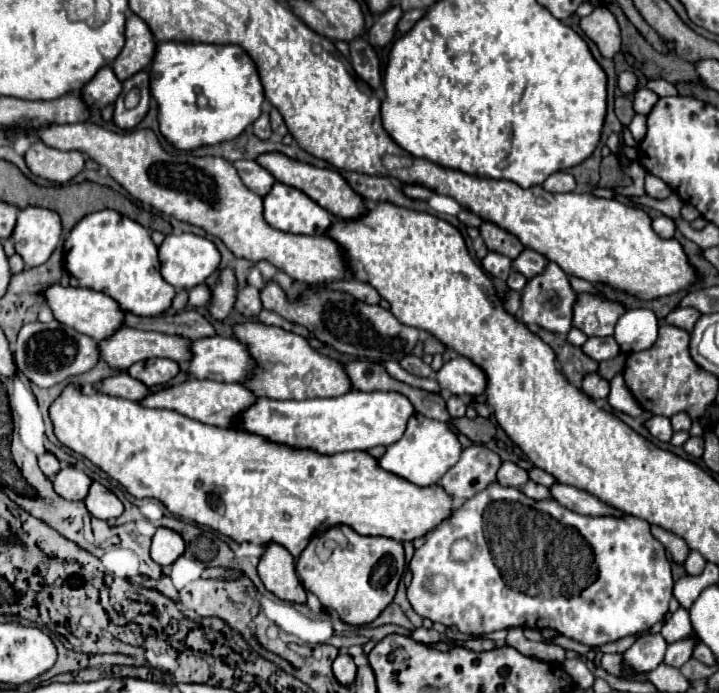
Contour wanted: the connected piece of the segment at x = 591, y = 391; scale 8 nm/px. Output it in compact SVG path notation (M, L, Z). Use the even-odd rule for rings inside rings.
M586 374L582 380L582 390L594 400L604 400L610 394L610 384L600 374Z

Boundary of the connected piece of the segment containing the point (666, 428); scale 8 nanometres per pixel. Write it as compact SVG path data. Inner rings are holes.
M652 416L650 420L646 420L644 426L650 430L650 434L654 438L658 438L662 442L670 442L670 438L674 434L672 426L670 426L670 418L666 418L666 416Z

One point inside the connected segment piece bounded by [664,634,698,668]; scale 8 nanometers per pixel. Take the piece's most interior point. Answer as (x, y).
(679, 652)

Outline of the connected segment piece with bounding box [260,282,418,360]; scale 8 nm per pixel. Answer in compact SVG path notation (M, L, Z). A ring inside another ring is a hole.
M268 282L262 290L262 304L286 318L292 324L300 324L316 334L318 340L330 344L334 350L360 358L360 360L400 360L412 352L418 342L418 330L400 324L390 310L356 302L350 294L322 288L318 292L304 292L300 304L288 304L286 294L276 282Z

